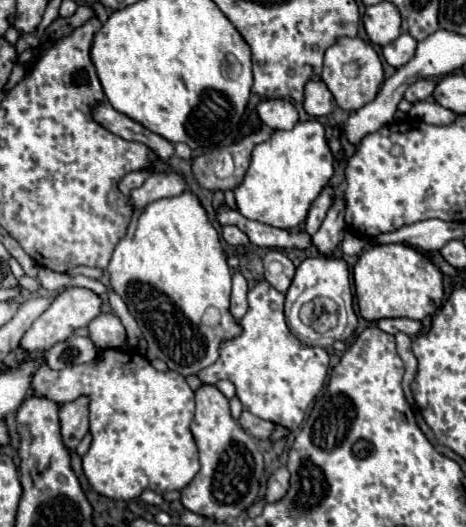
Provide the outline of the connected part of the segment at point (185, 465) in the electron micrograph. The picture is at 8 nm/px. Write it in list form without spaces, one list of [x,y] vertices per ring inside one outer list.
[[[131,348],[99,352],[99,364],[79,364],[65,370],[43,366],[33,376],[35,396],[55,400],[59,406],[79,394],[91,398],[89,418],[93,442],[83,456],[83,470],[91,486],[115,500],[137,498],[145,488],[153,492],[183,490],[199,472],[199,456],[189,430],[195,414],[195,392],[177,372],[159,372],[147,358]]]

